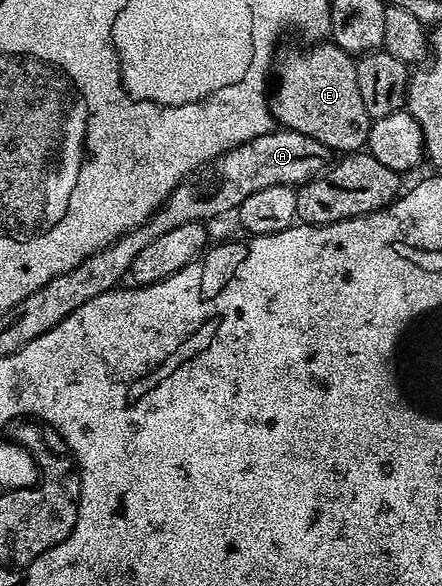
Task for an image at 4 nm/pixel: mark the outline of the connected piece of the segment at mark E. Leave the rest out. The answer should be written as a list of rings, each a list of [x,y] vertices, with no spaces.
[[[320,41],[309,47],[312,47],[309,51],[296,51],[288,56],[280,67],[280,88],[276,91],[276,103],[284,118],[283,126],[289,131],[314,137],[314,141],[326,145],[333,152],[359,152],[368,142],[370,118],[362,103],[362,96],[358,93],[356,59],[332,41]]]

